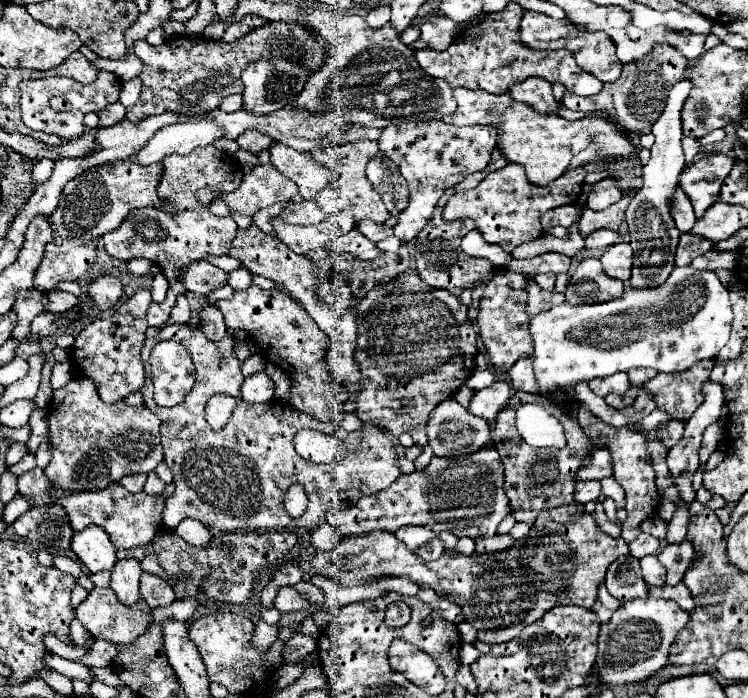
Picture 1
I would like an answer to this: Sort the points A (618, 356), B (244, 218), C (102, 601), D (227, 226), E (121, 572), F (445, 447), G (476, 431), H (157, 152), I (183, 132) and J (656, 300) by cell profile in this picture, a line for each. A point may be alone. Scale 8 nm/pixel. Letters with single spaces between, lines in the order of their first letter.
A J
B
C
D
E
F G
H I

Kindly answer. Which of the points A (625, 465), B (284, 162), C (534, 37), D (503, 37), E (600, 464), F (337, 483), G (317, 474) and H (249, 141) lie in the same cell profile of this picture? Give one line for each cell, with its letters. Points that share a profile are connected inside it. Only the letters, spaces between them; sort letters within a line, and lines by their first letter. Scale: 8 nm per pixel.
A
B
C
D
E
F G
H

